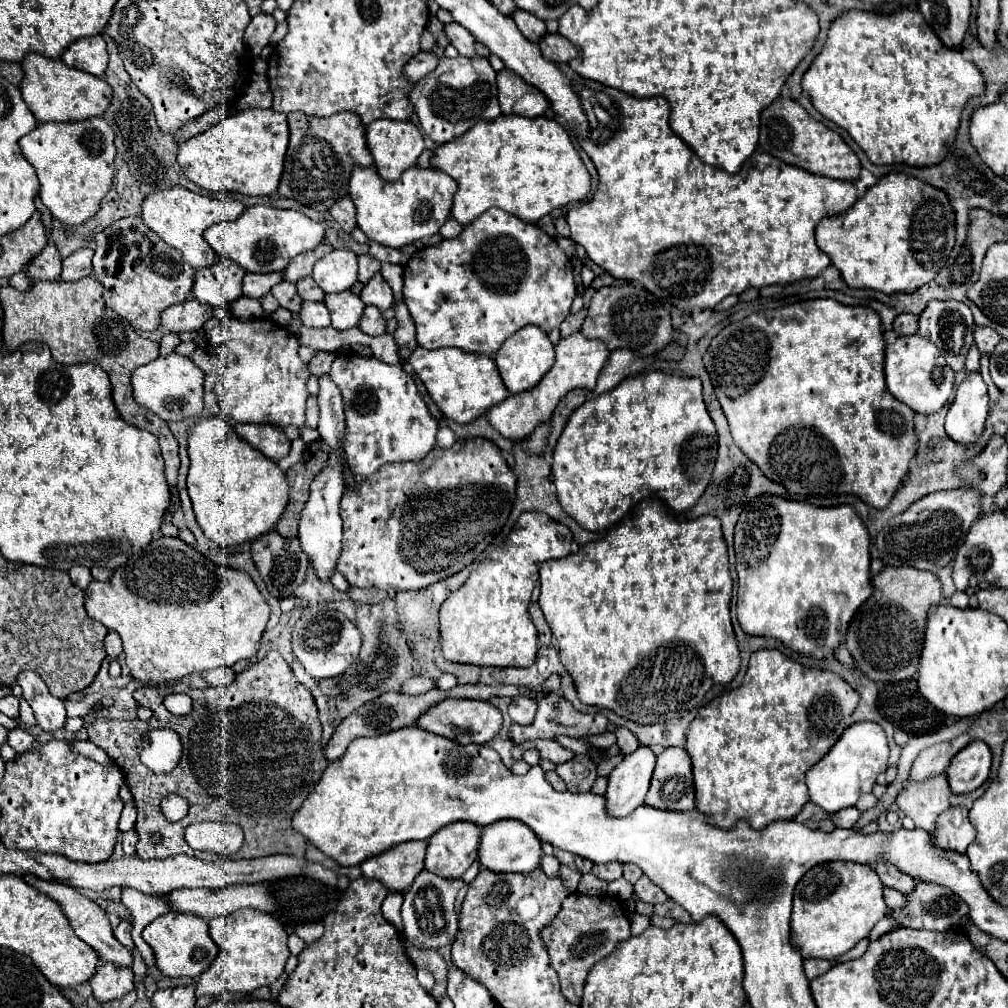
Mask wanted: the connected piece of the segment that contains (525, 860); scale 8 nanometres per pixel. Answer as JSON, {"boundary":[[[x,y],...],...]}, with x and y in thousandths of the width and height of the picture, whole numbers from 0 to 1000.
{"boundary":[[[495,814],[491,818],[483,818],[483,822],[477,824],[477,836],[475,836],[475,856],[491,866],[523,866],[535,860],[535,854],[539,850],[537,834],[523,822],[523,818],[515,818],[515,814]]]}

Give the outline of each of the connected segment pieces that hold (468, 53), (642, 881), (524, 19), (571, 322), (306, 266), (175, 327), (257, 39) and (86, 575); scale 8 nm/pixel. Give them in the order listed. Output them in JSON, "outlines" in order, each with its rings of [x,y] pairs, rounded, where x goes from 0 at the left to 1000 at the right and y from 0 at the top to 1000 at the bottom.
{"outlines":[[[[445,23],[439,27],[441,27],[441,35],[445,37],[447,45],[455,51],[455,55],[459,55],[459,57],[471,57],[473,55],[471,37],[463,29],[459,29],[455,23]]],[[[634,870],[632,876],[628,878],[630,880],[630,888],[640,894],[640,896],[646,896],[646,898],[652,898],[652,896],[660,896],[664,890],[658,886],[658,882],[654,882],[650,876],[646,876],[644,870]]],[[[513,9],[509,13],[509,21],[513,23],[515,31],[529,43],[537,41],[541,35],[543,35],[543,27],[539,21],[535,21],[533,17],[525,17],[525,13],[519,13],[517,9]]],[[[576,307],[574,311],[564,313],[564,314],[563,314],[563,318],[559,318],[559,322],[555,324],[557,334],[564,334],[564,332],[572,330],[572,328],[576,326],[576,322],[578,322],[578,316],[580,316],[580,314],[582,314],[582,307]]],[[[320,241],[316,243],[314,247],[311,249],[305,249],[305,251],[299,251],[297,255],[293,255],[293,259],[289,259],[289,263],[285,263],[285,267],[281,269],[281,277],[287,279],[287,281],[295,281],[297,277],[301,275],[307,275],[309,273],[309,267],[313,263],[313,259],[316,259],[320,253],[324,253],[330,245],[326,241]]],[[[186,297],[174,305],[166,305],[160,311],[160,322],[170,330],[197,328],[205,316],[209,316],[211,307],[197,301],[195,297]]],[[[255,13],[249,23],[243,29],[243,43],[247,45],[249,53],[255,57],[259,53],[259,49],[267,43],[269,33],[273,31],[273,19],[265,13]]],[[[72,563],[72,564],[68,566],[68,572],[70,572],[72,578],[74,578],[76,582],[80,582],[80,584],[84,584],[84,582],[92,576],[90,566],[88,566],[86,563]]]]}

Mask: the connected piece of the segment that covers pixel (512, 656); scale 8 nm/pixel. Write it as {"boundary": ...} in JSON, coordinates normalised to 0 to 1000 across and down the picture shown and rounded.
{"boundary":[[[529,507],[529,509],[517,509],[517,513],[513,515],[511,523],[509,523],[507,529],[503,531],[501,539],[495,543],[495,551],[489,553],[489,555],[485,555],[485,557],[475,559],[475,561],[467,566],[467,570],[465,570],[465,574],[461,576],[461,580],[455,582],[455,586],[449,586],[449,588],[439,596],[439,600],[438,600],[438,644],[439,644],[441,654],[443,654],[443,656],[449,656],[449,658],[487,660],[487,662],[525,662],[525,660],[529,660],[531,654],[533,654],[533,624],[531,624],[531,620],[529,620],[529,616],[527,616],[527,612],[525,612],[525,606],[523,606],[525,596],[527,596],[527,586],[529,586],[529,582],[535,578],[535,561],[537,561],[539,557],[543,557],[543,555],[563,553],[563,551],[564,551],[566,537],[568,537],[566,527],[564,527],[559,519],[549,517],[549,515],[543,513],[541,509],[531,509],[531,507]]]}

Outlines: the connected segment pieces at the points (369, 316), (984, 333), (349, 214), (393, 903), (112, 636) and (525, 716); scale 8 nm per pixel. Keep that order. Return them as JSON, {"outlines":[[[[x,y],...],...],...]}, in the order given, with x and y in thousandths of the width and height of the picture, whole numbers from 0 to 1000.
{"outlines":[[[[362,305],[362,311],[360,311],[358,320],[356,320],[356,326],[358,326],[360,330],[370,332],[370,334],[380,332],[380,330],[382,330],[382,322],[384,322],[384,318],[380,316],[380,313],[378,313],[376,307],[372,307],[372,305]]],[[[967,324],[967,342],[973,350],[983,352],[991,338],[993,338],[993,334],[983,324]]],[[[340,195],[340,199],[334,199],[328,207],[326,207],[328,215],[338,223],[340,229],[348,231],[354,225],[354,217],[352,217],[352,203],[348,199],[348,195]]],[[[388,886],[382,890],[380,894],[380,910],[384,914],[388,914],[396,924],[400,924],[400,914],[398,914],[398,896],[400,896],[400,890],[388,890]]],[[[108,626],[108,628],[106,628],[106,632],[104,632],[102,640],[104,640],[104,646],[106,646],[106,652],[110,652],[110,654],[116,654],[116,652],[118,652],[118,648],[122,646],[122,640],[120,640],[120,634],[118,634],[118,630],[116,630],[114,626]]],[[[511,691],[505,699],[505,709],[515,719],[527,719],[533,709],[533,693],[525,691]]]]}

